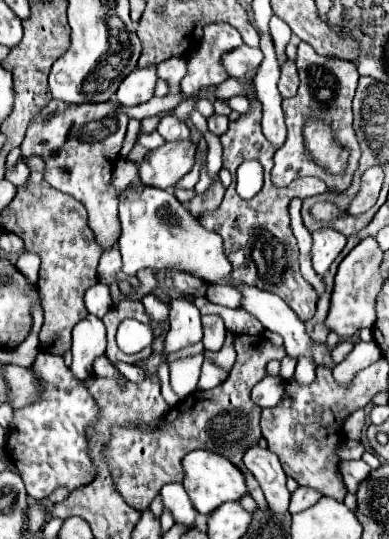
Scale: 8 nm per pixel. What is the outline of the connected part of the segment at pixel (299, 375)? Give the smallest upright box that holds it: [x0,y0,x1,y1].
[296,356,316,384]

